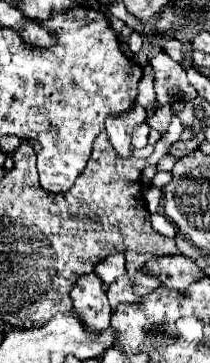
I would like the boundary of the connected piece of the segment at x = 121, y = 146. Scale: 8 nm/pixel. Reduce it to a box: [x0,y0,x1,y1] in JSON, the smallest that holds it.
[105,103,147,159]

